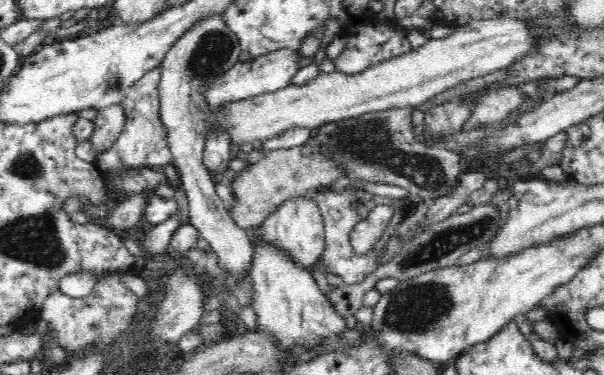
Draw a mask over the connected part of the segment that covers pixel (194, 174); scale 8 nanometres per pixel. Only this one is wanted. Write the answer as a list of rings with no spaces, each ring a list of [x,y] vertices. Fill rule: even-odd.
[[[222,17],[207,18],[207,21],[199,23],[195,29],[185,33],[171,51],[166,53],[162,61],[162,76],[157,87],[158,97],[160,98],[160,118],[167,128],[168,144],[172,152],[172,161],[175,168],[179,169],[181,175],[182,189],[185,189],[188,199],[188,220],[194,225],[199,235],[209,242],[213,251],[218,255],[218,265],[223,269],[228,269],[229,273],[234,273],[238,277],[243,277],[245,271],[250,271],[251,261],[254,250],[249,239],[249,230],[243,229],[233,222],[229,216],[223,201],[215,192],[213,173],[203,163],[203,153],[206,140],[206,119],[209,119],[210,109],[209,100],[204,95],[208,85],[229,71],[237,62],[241,47],[237,37],[227,28]]]

